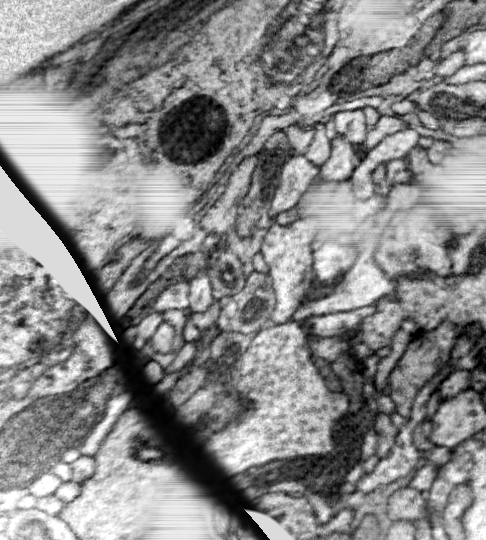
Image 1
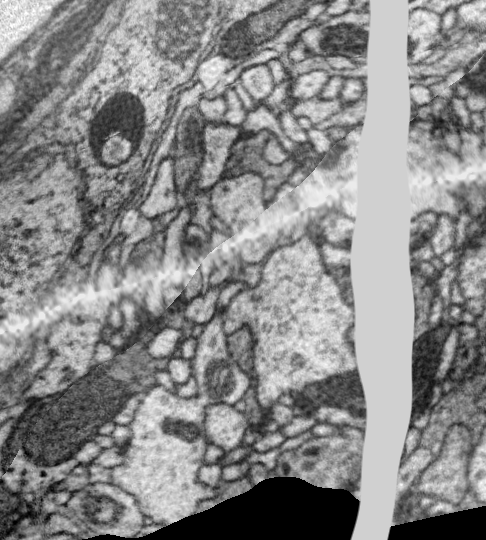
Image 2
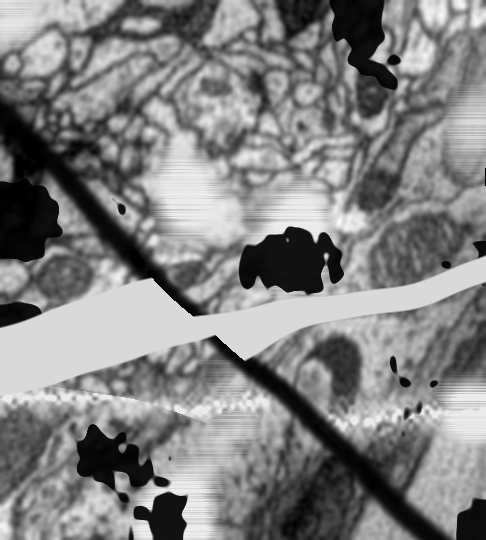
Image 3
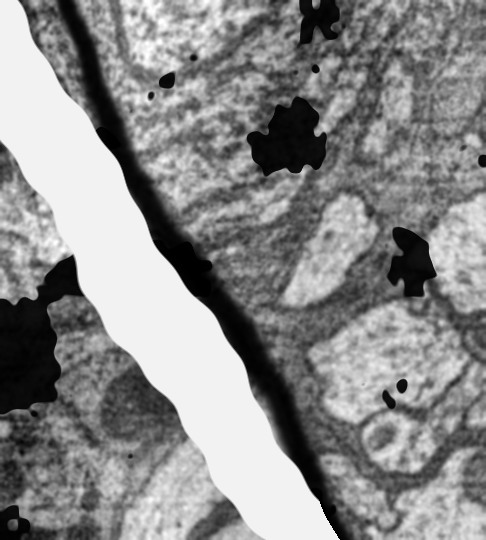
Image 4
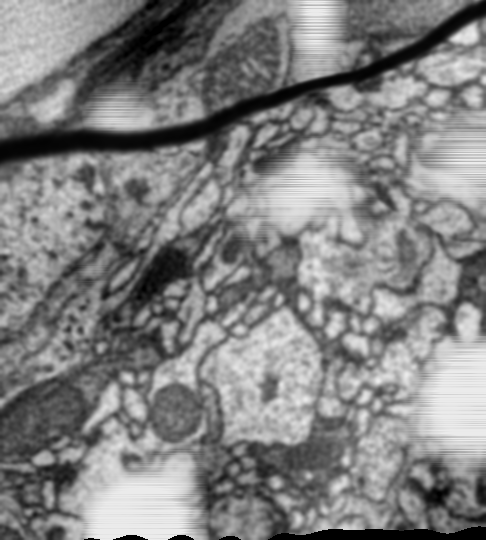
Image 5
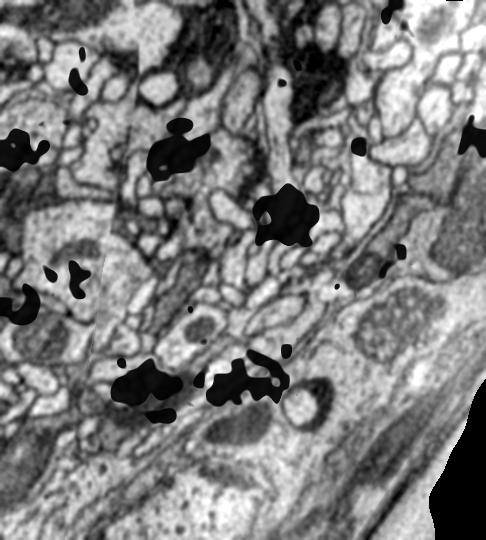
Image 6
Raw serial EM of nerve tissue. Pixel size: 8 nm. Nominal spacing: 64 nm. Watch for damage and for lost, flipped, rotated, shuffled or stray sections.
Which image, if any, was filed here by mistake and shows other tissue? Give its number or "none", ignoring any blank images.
4

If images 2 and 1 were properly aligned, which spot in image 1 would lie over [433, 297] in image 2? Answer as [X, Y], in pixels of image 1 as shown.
[361, 389]

